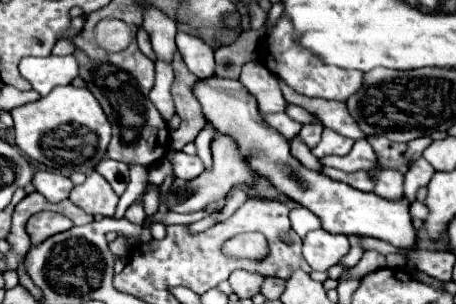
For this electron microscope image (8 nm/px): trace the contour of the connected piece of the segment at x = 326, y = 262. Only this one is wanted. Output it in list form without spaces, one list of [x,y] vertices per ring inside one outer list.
[[[324,229],[310,231],[302,247],[306,261],[314,271],[328,271],[332,265],[340,263],[340,259],[346,257],[348,251],[350,241],[346,235],[334,235]]]

